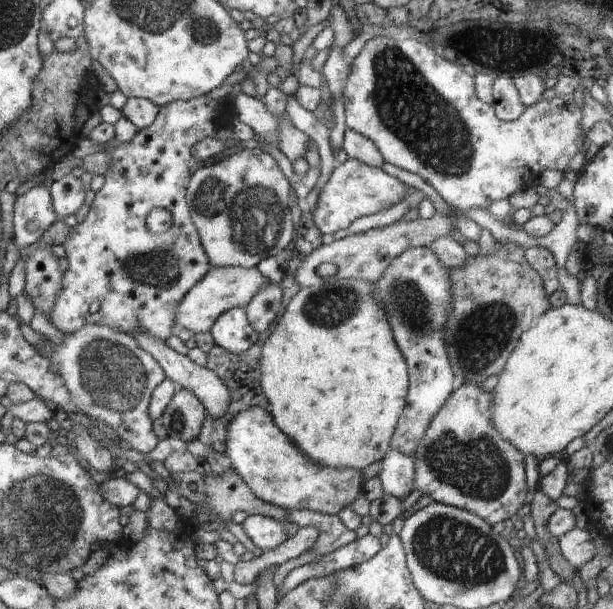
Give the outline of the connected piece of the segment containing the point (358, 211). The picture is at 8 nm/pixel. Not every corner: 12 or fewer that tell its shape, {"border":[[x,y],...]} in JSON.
{"border":[[348,159],[318,195],[322,235],[390,209],[408,187]]}

